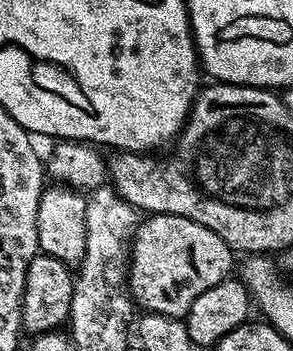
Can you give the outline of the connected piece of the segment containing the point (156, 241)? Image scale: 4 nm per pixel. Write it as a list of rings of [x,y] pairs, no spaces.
[[[154,213],[138,224],[129,250],[129,296],[146,313],[184,318],[191,303],[215,283],[226,280],[233,269],[234,250],[215,231],[186,217]]]

